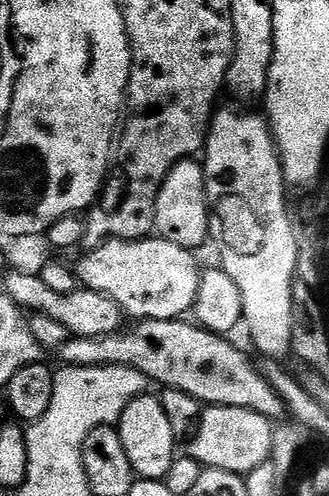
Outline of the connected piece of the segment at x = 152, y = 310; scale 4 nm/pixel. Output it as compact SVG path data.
M149 235L138 241L109 239L92 247L80 262L75 262L74 272L83 288L108 296L129 318L132 316L136 321L175 321L183 318L187 314L184 312L187 309L189 312L196 304L202 272L202 265L196 262L196 257L193 250L178 247L178 243L170 243L159 235Z

